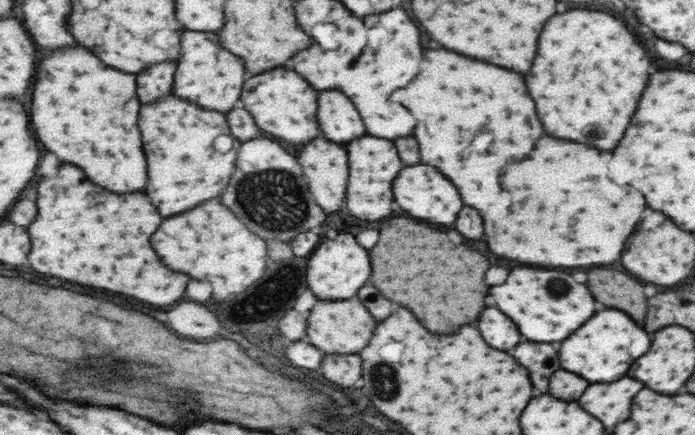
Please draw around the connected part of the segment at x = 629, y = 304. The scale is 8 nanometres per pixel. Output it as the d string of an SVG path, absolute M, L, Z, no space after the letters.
M595 268L587 272L587 288L591 288L591 292L595 292L595 300L605 304L607 308L631 312L631 316L635 316L635 320L643 324L645 296L639 282L617 270Z

